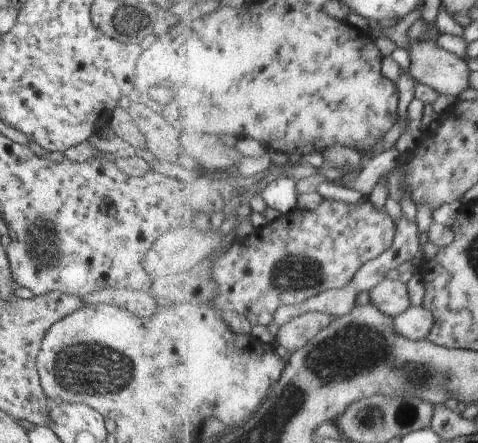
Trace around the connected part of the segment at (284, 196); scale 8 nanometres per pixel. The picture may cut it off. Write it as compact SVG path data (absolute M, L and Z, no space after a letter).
M286 177L275 179L266 185L261 196L269 208L274 208L281 215L292 213L298 205L297 183Z

